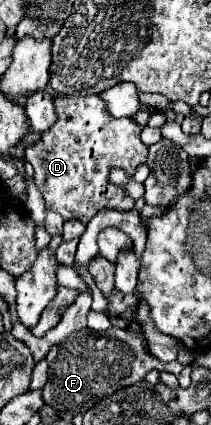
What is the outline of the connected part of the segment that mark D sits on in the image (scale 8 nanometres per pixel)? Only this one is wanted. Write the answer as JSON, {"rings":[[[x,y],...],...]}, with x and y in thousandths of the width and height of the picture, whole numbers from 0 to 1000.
{"rings":[[[479,224],[422,228],[270,228],[261,233],[270,285],[185,318],[185,327],[118,346],[118,374],[166,398],[166,435],[213,468],[232,496],[299,501],[308,511],[384,515],[412,525],[479,492],[630,496],[640,473],[602,464],[564,440],[507,426],[517,393],[583,393],[611,412],[687,384],[697,341],[668,332],[668,294],[621,280],[536,280],[498,261]]]}

